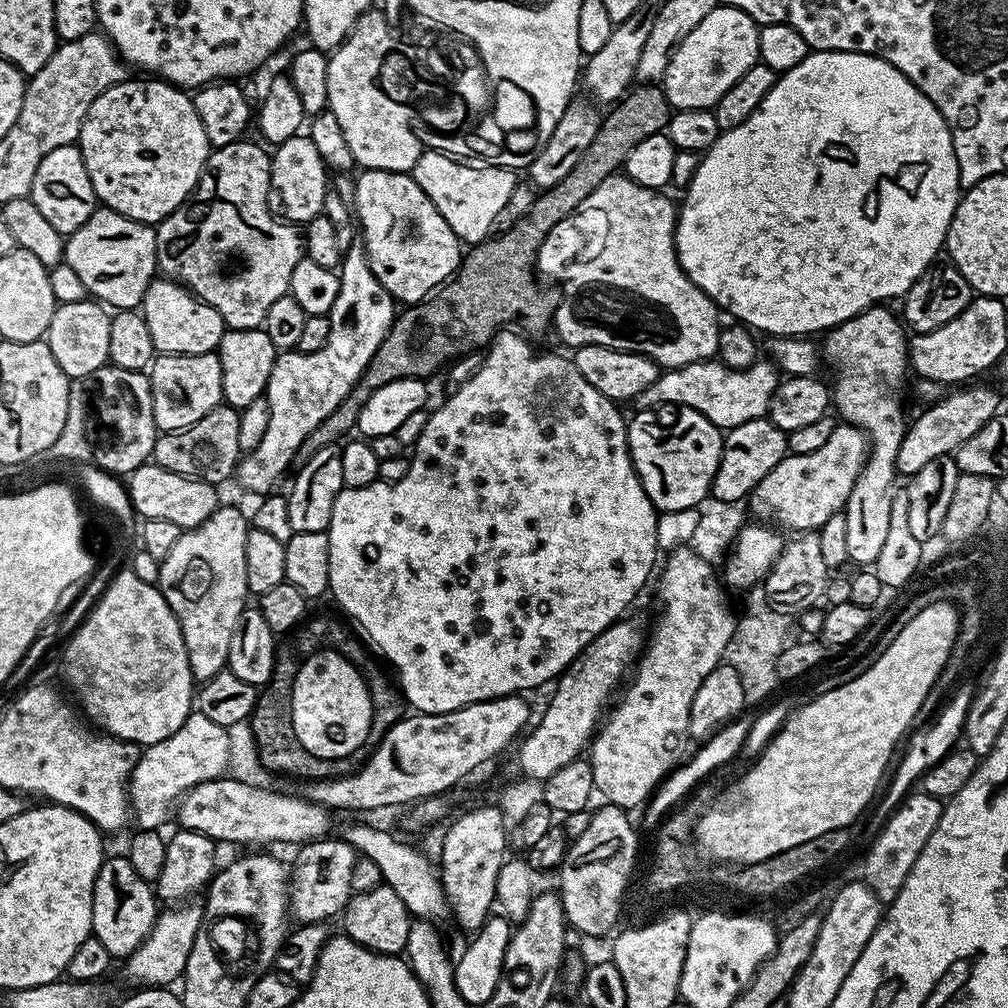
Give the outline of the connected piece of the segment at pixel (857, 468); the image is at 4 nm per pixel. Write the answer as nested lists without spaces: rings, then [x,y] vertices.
[[[841,423],[834,430],[834,434],[830,434],[830,439],[819,450],[814,450],[814,454],[785,456],[784,460],[778,462],[778,466],[774,466],[774,470],[770,470],[770,474],[766,474],[766,478],[762,478],[762,482],[758,482],[756,489],[750,493],[752,512],[756,515],[753,517],[771,522],[781,529],[793,528],[791,531],[796,534],[819,530],[826,522],[826,518],[830,518],[830,514],[844,511],[850,492],[858,482],[858,474],[863,470],[864,462],[868,458],[869,447],[868,438],[860,429],[853,428],[851,424]]]

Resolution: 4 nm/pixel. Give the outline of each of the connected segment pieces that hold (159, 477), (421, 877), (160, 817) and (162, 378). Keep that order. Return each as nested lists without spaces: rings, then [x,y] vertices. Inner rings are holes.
[[[145,462],[140,468],[134,469],[127,477],[126,487],[137,517],[144,520],[166,518],[175,522],[182,530],[197,528],[202,522],[209,520],[218,507],[217,489],[213,485],[174,474],[154,462]]]
[[[352,824],[342,832],[342,838],[351,848],[356,849],[363,859],[372,860],[378,866],[378,870],[382,870],[384,883],[397,891],[413,917],[440,922],[444,915],[449,915],[450,905],[444,894],[444,886],[440,882],[437,865],[433,861],[431,864],[418,849],[403,844],[398,837],[391,836],[372,824]]]
[[[198,710],[186,718],[186,722],[170,738],[147,745],[140,753],[128,786],[130,812],[137,829],[163,829],[168,815],[173,815],[178,801],[185,792],[207,780],[218,780],[225,775],[228,759],[232,756],[232,740],[229,729],[210,722],[206,714]]]
[[[216,352],[193,356],[157,355],[150,365],[150,377],[154,422],[160,432],[176,432],[198,422],[198,418],[206,418],[210,410],[221,407],[224,399],[222,366]]]

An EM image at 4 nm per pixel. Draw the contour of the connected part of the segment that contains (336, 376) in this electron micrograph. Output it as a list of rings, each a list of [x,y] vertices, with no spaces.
[[[353,242],[349,246],[344,259],[340,261],[338,275],[340,293],[338,298],[334,298],[334,306],[327,315],[330,322],[330,338],[326,338],[326,346],[313,352],[281,351],[274,362],[274,370],[270,370],[270,382],[266,393],[270,406],[270,422],[266,425],[266,435],[263,436],[262,442],[258,442],[255,450],[247,453],[238,465],[238,480],[240,476],[240,484],[248,492],[268,494],[275,489],[272,487],[279,482],[280,475],[292,468],[294,454],[298,454],[298,446],[306,442],[306,434],[310,434],[310,430],[314,430],[314,426],[318,426],[318,422],[322,422],[335,410],[338,402],[346,398],[346,394],[360,379],[360,375],[374,358],[378,346],[392,328],[394,301],[382,286],[382,282],[374,278],[374,270],[364,252],[363,243]]]

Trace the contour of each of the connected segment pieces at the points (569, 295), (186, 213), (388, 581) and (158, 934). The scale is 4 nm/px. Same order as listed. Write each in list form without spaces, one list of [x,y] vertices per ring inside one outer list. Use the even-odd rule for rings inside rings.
[[[617,174],[606,178],[606,182],[602,182],[602,186],[598,186],[598,190],[594,190],[594,194],[590,194],[590,198],[586,198],[586,202],[582,202],[582,206],[576,208],[570,217],[570,224],[568,220],[558,222],[558,226],[554,226],[554,230],[550,230],[550,234],[546,234],[546,238],[536,255],[535,267],[541,277],[549,276],[550,279],[557,280],[560,283],[560,300],[558,296],[558,303],[554,308],[554,332],[560,335],[562,343],[569,344],[569,349],[575,350],[582,346],[606,346],[610,350],[642,354],[664,370],[681,368],[690,362],[698,362],[699,360],[711,360],[716,356],[718,334],[722,327],[722,321],[720,321],[721,313],[718,311],[715,302],[702,289],[694,286],[694,282],[690,282],[687,274],[682,270],[680,260],[676,257],[676,218],[678,208],[675,203],[672,205],[664,195],[663,191],[647,188],[646,186],[638,186],[638,182],[634,182],[628,176]],[[571,224],[573,248],[572,257],[568,260],[568,227]]]
[[[244,139],[234,142],[230,146],[209,151],[208,162],[204,165],[204,172],[200,175],[200,182],[197,184],[191,196],[179,204],[165,220],[155,225],[156,229],[156,262],[159,271],[169,280],[184,285],[189,292],[192,292],[203,304],[209,304],[223,318],[228,328],[259,328],[266,318],[266,310],[278,302],[278,298],[289,295],[288,287],[290,278],[294,274],[294,266],[305,255],[302,232],[297,225],[279,219],[275,212],[268,206],[268,191],[270,190],[270,170],[272,169],[272,158],[267,147],[259,144],[252,144]]]
[[[515,330],[501,331],[493,339],[492,343],[487,345],[486,353],[488,352],[488,357],[485,355],[481,359],[480,367],[476,369],[476,373],[469,380],[463,381],[457,387],[460,389],[437,412],[433,411],[429,415],[428,421],[426,422],[426,430],[422,430],[422,434],[417,438],[414,445],[414,451],[416,453],[411,453],[410,463],[406,470],[406,478],[391,482],[378,479],[370,486],[362,486],[361,488],[343,487],[334,498],[334,510],[330,514],[330,522],[326,529],[328,541],[330,542],[330,578],[328,579],[330,596],[333,596],[364,627],[365,633],[363,632],[363,635],[375,645],[378,652],[378,647],[380,647],[381,653],[379,652],[379,655],[389,665],[392,663],[396,667],[397,673],[395,672],[395,675],[398,677],[398,687],[404,693],[405,701],[411,707],[413,704],[416,707],[413,709],[420,714],[442,714],[450,710],[458,710],[471,704],[477,704],[483,700],[497,700],[503,696],[524,694],[527,693],[527,688],[536,688],[539,684],[546,683],[547,680],[549,682],[555,681],[564,669],[571,666],[572,661],[579,656],[581,650],[591,640],[598,638],[598,634],[602,634],[610,625],[615,624],[617,620],[621,619],[627,613],[624,611],[631,606],[632,599],[643,590],[644,583],[647,582],[648,575],[652,572],[652,567],[654,567],[653,572],[657,567],[656,518],[658,510],[650,502],[650,498],[638,478],[636,468],[632,465],[632,456],[628,452],[628,425],[626,423],[626,416],[623,416],[616,409],[619,408],[617,401],[606,398],[601,392],[594,390],[594,386],[590,386],[590,382],[586,382],[586,378],[582,378],[582,374],[576,369],[575,363],[569,357],[567,360],[566,357],[555,356],[552,352],[544,352],[541,356],[536,356],[535,350],[531,347],[535,348],[521,333]]]
[[[180,902],[159,913],[156,924],[150,934],[126,958],[128,964],[124,968],[124,976],[132,986],[172,986],[183,977],[184,967],[190,958],[190,950],[194,946],[194,938],[198,938],[200,923],[204,917],[204,909],[196,902]]]

